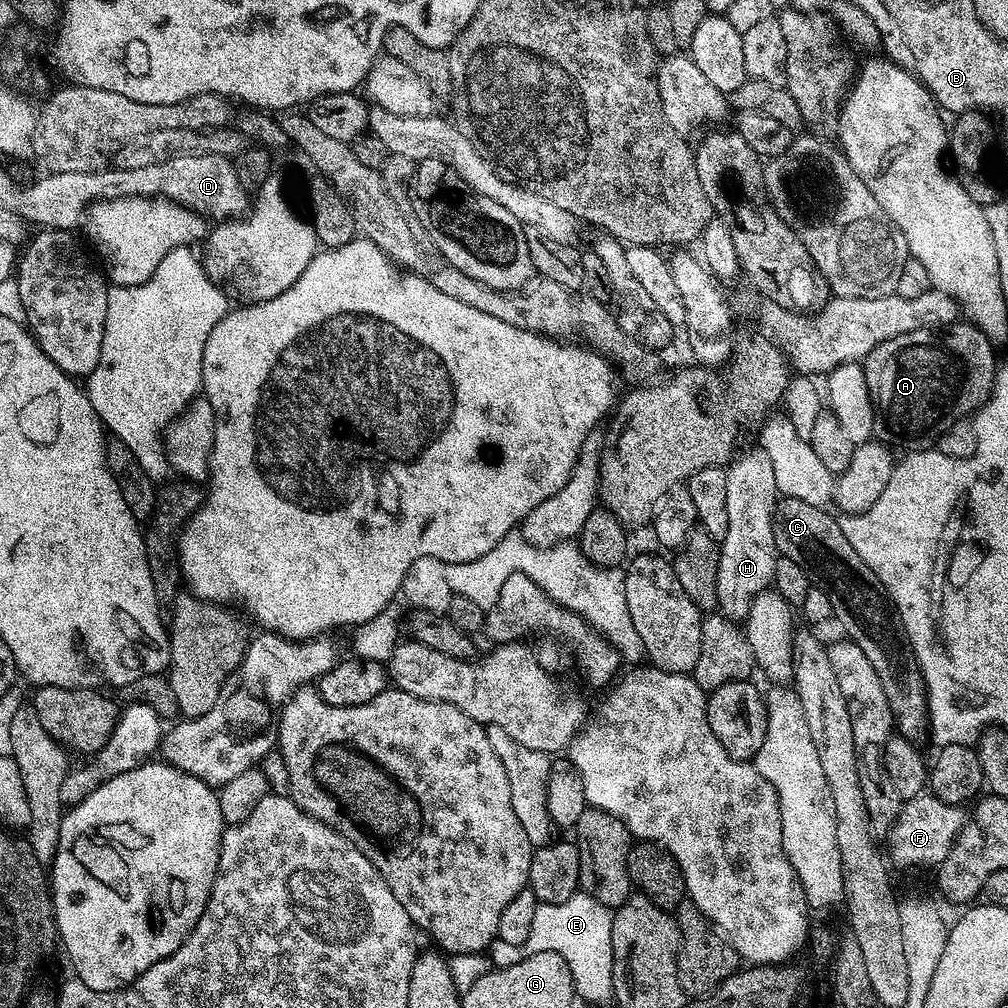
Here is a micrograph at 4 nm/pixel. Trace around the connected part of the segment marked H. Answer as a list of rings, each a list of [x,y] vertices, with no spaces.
[[[762,452],[737,455],[727,467],[726,474],[726,518],[729,525],[726,537],[719,541],[718,578],[716,579],[716,599],[719,611],[731,621],[743,621],[749,612],[750,602],[758,593],[771,587],[775,564],[778,557],[774,542],[772,514],[778,498],[774,482],[774,468]]]

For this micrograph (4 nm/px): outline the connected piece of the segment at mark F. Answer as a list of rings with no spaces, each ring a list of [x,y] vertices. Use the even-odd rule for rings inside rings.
[[[921,794],[903,801],[900,805],[900,817],[893,822],[892,830],[886,836],[886,852],[891,863],[901,864],[904,868],[920,868],[923,864],[939,866],[946,854],[950,854],[952,843],[964,829],[966,812],[963,811],[965,809],[961,805],[947,804],[931,794]]]

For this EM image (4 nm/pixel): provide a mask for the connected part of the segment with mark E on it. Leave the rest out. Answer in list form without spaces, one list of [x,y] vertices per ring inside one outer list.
[[[577,891],[562,903],[537,903],[533,925],[524,944],[510,944],[496,937],[486,950],[495,968],[505,968],[534,953],[556,953],[567,962],[577,997],[592,1004],[610,1004],[613,999],[612,912],[593,896]]]

